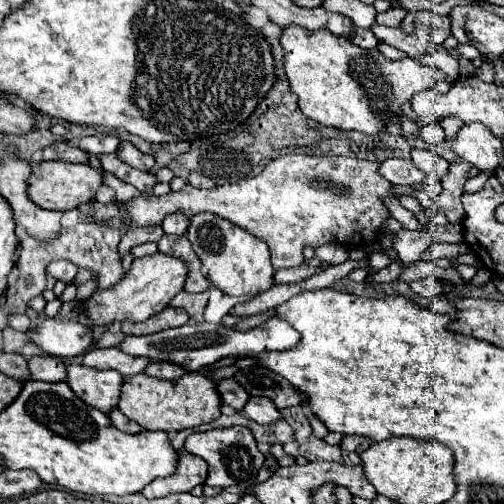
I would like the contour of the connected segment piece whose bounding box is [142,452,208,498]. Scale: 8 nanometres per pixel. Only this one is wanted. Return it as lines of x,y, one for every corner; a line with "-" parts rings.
182,452
180,458
178,458
176,472
172,476
166,476
166,478
152,480
142,490
142,494
146,498
162,498
162,496
168,496
168,494
174,494
174,492
190,492
194,486
204,484
206,470
208,470
206,462
202,462
194,454

